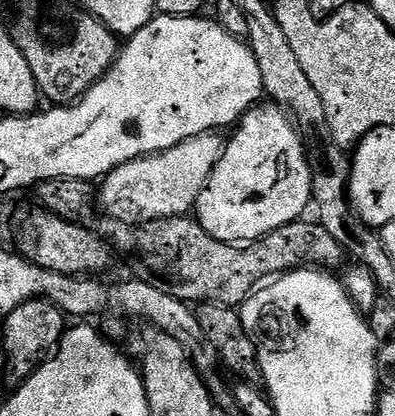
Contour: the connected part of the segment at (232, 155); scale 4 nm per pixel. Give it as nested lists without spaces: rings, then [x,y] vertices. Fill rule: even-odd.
[[[257,103],[240,118],[238,124],[235,126],[233,135],[229,141],[224,145],[224,154],[218,159],[218,163],[214,167],[214,171],[210,175],[210,179],[206,183],[206,187],[200,192],[200,197],[196,201],[196,208],[194,210],[195,220],[199,221],[205,231],[214,239],[218,239],[222,243],[230,243],[231,245],[238,245],[250,241],[256,241],[260,237],[270,235],[270,231],[278,231],[278,227],[286,227],[286,223],[291,221],[299,221],[305,216],[304,213],[313,204],[312,199],[312,168],[308,162],[308,150],[304,148],[304,138],[300,136],[299,129],[296,128],[291,116],[285,110],[281,109],[275,103]]]

